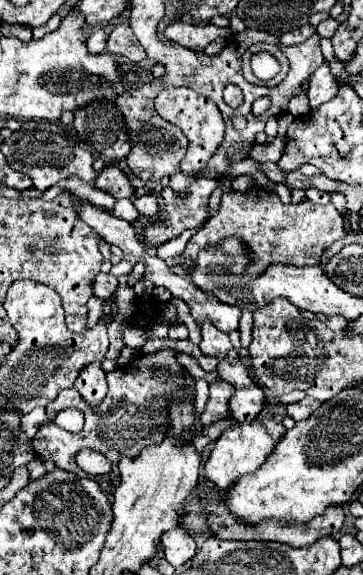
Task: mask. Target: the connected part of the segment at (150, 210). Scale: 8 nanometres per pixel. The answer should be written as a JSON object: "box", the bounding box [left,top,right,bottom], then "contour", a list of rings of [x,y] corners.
{"box":[135,194,159,220],"contour":[[[149,194],[149,196],[139,196],[139,200],[135,200],[135,208],[139,210],[139,214],[143,218],[151,218],[151,220],[157,220],[159,218],[159,202],[157,202],[157,196]]]}

